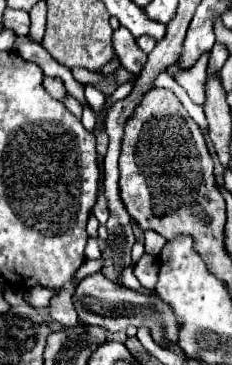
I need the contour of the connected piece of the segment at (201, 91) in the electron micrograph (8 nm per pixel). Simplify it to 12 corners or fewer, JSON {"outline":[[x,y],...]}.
{"outline":[[208,55],[190,71],[174,73],[196,105],[206,103]]}

